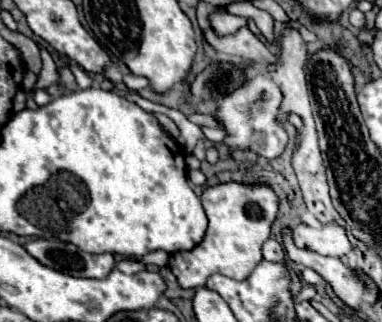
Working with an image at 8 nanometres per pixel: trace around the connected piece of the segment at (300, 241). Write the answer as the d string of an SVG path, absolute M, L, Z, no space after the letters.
M298 224L294 230L294 242L300 248L314 250L324 256L342 258L344 254L352 252L350 238L346 230L338 224L326 224L322 228L310 228L308 224Z

